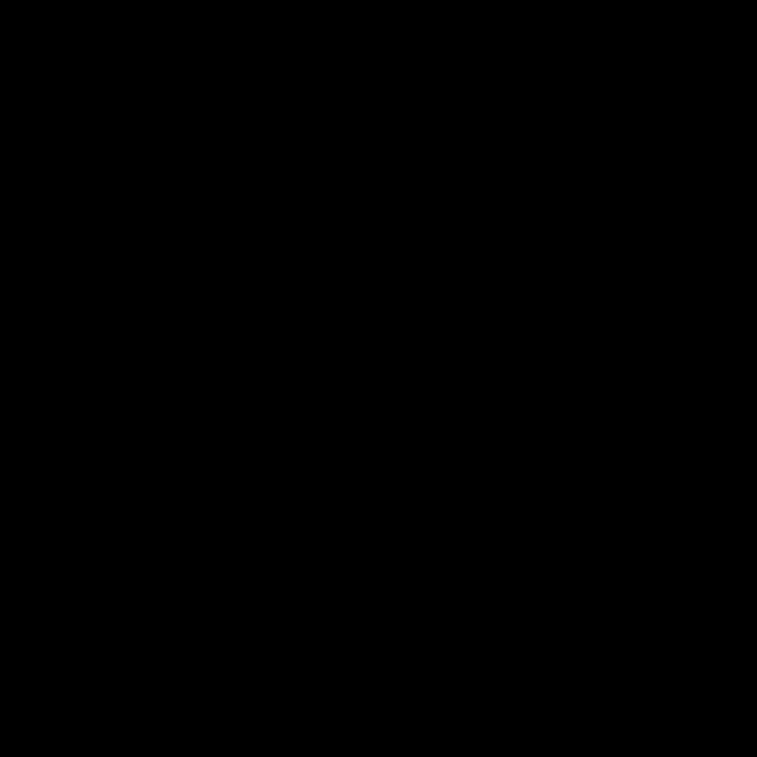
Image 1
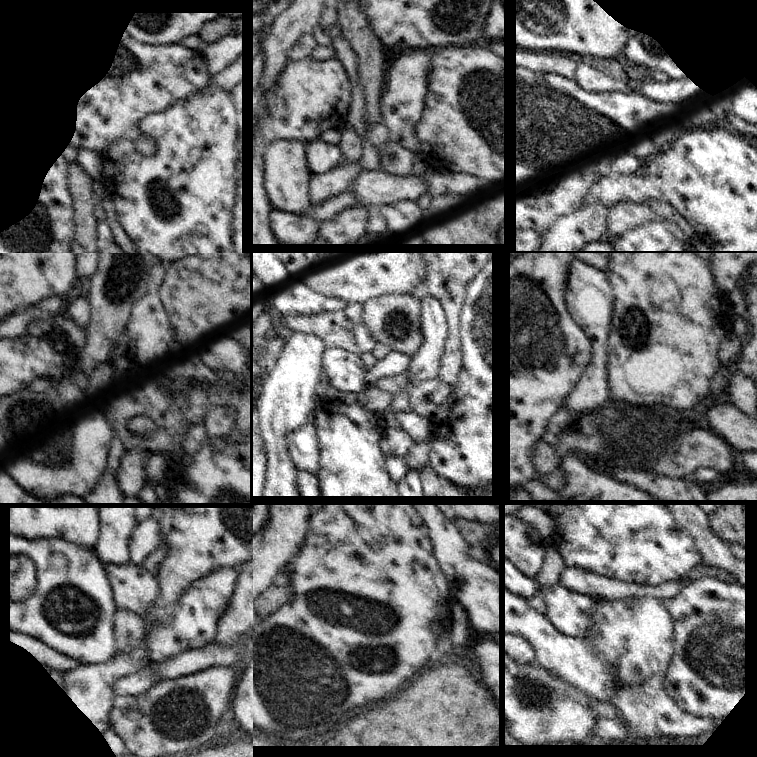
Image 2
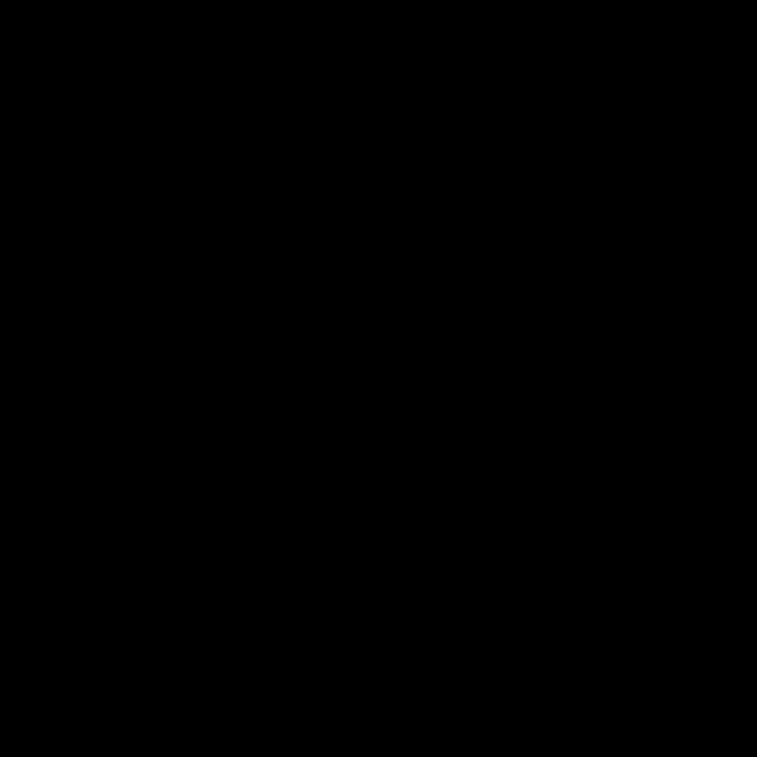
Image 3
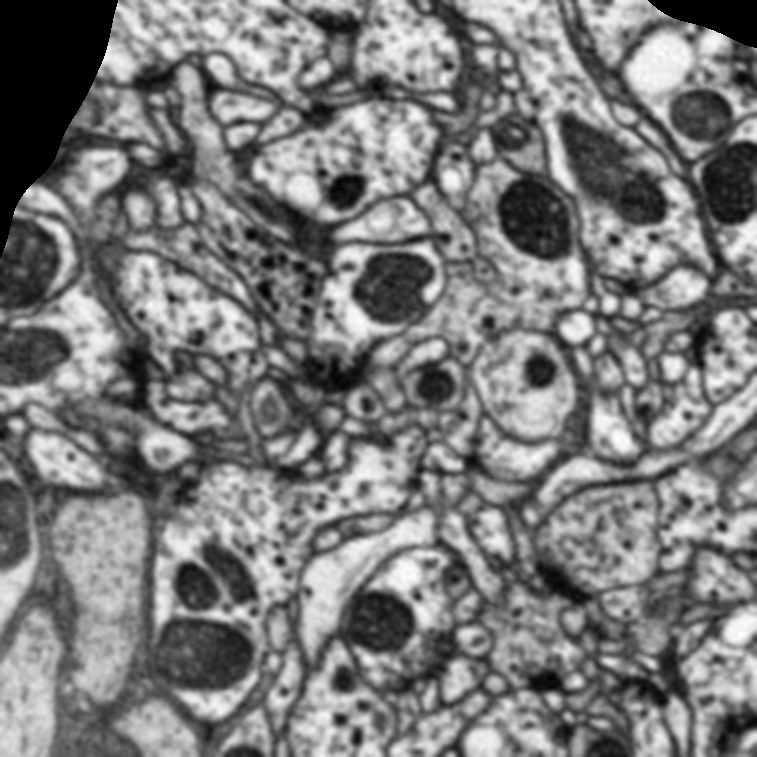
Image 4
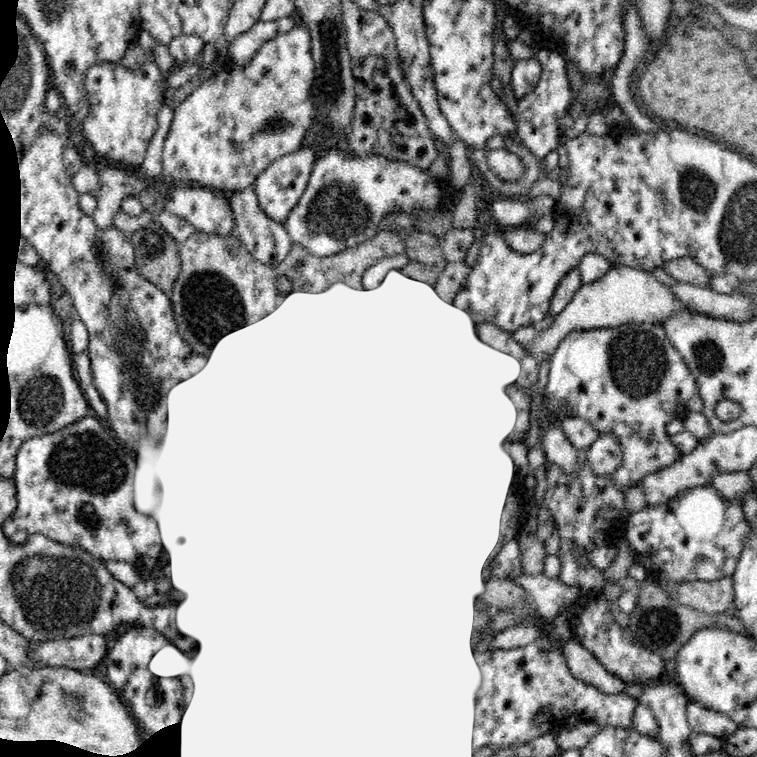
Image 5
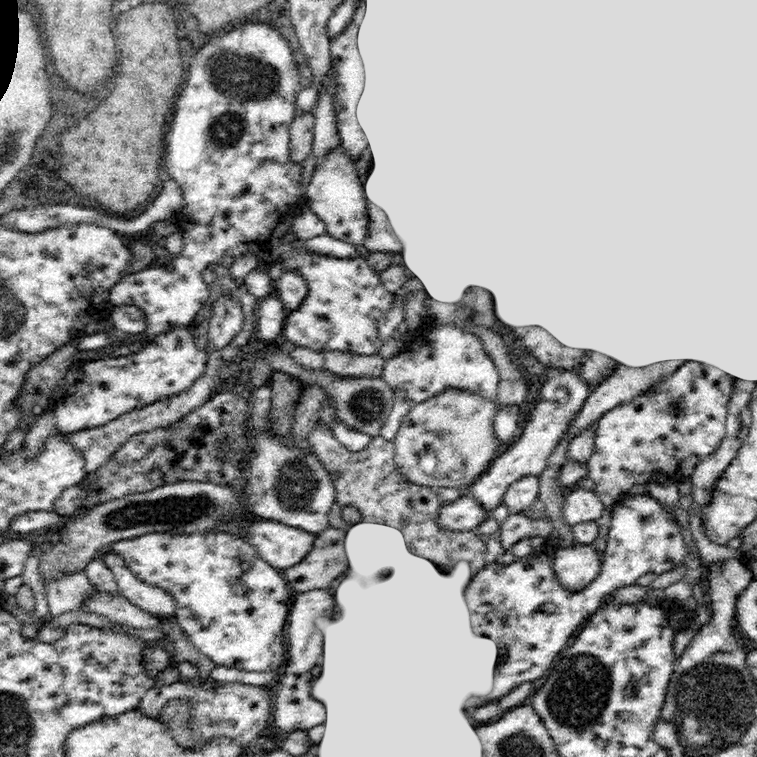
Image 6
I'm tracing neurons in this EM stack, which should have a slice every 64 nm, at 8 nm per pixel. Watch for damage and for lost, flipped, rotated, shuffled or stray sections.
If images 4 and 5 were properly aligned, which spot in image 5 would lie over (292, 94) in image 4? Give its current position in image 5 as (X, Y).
(218, 32)

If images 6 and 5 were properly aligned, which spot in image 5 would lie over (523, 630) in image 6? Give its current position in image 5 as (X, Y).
(161, 418)

